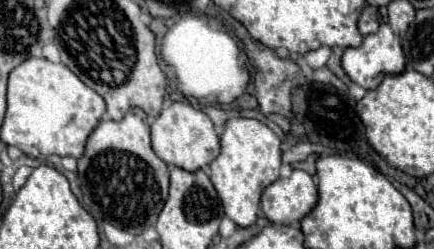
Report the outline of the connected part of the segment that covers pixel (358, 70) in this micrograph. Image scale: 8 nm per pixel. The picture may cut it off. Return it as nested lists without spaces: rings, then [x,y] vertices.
[[[381,25],[377,33],[363,39],[361,47],[345,49],[341,65],[353,83],[375,89],[385,75],[401,73],[405,69],[405,55],[399,37],[389,25]]]

